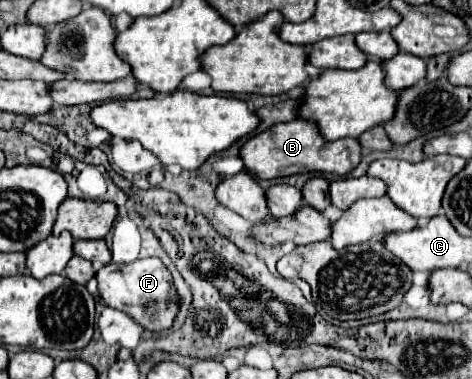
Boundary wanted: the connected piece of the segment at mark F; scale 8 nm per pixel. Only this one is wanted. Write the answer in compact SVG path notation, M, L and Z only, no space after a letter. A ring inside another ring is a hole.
M157 257L149 259L137 259L133 263L109 263L101 267L95 273L99 281L99 295L105 301L105 305L119 309L135 319L137 325L141 325L147 331L163 331L173 325L173 319L177 315L177 295L173 289L173 277L167 271L167 267Z

